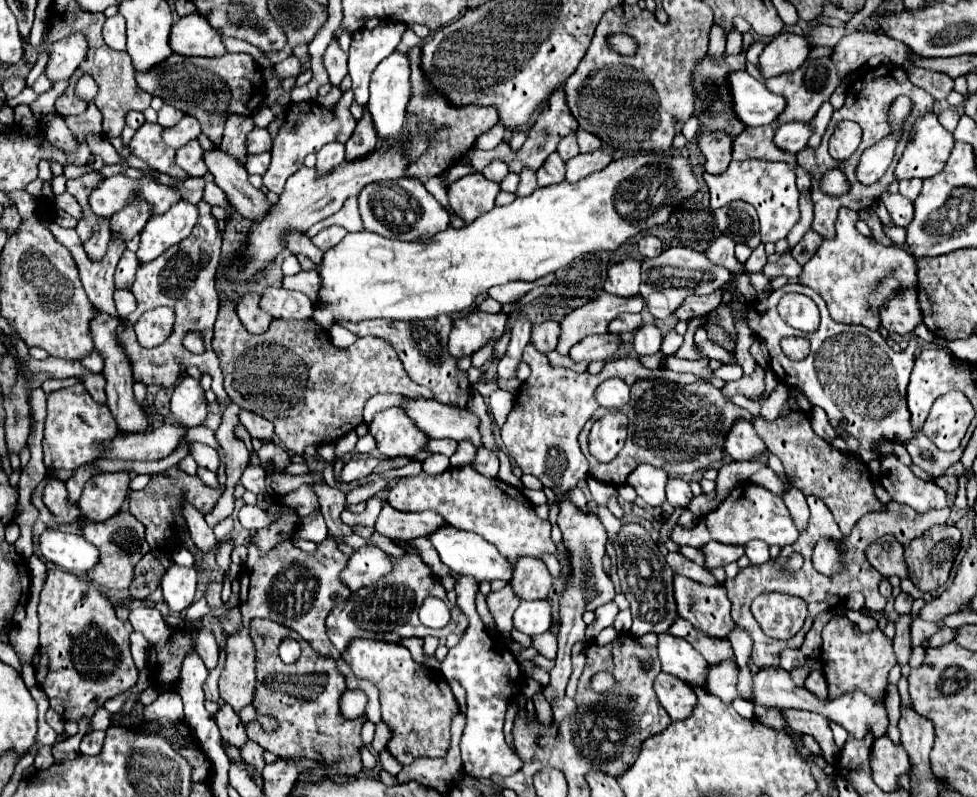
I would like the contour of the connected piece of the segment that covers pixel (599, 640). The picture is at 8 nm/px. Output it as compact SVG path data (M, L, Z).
M609 626L600 632L599 636L595 639L595 643L599 646L605 646L613 642L615 638L617 639L617 636L619 636L619 633L613 626Z

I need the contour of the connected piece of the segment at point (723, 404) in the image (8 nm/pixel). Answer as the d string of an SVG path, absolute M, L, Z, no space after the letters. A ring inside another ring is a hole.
M639 380L631 386L631 400L621 408L621 414L629 418L629 434L619 456L607 464L597 462L587 448L583 448L589 460L589 474L605 484L625 484L627 474L641 462L665 470L669 476L685 476L699 468L711 466L723 458L723 438L735 418L749 420L751 414L725 400L723 394L711 384L679 386L663 380ZM709 422L713 422L709 426ZM679 454L679 460L677 460Z

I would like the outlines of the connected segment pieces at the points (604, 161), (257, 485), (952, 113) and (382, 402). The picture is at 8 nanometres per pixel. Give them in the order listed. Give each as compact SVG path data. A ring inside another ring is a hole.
M603 150L589 152L589 154L577 154L575 158L571 158L567 162L567 176L565 176L565 180L575 184L575 182L587 178L593 172L603 170L611 160L613 160L611 154L607 154Z
M259 466L244 470L240 481L246 490L259 495L266 492L266 476L267 473Z
M955 108L943 110L943 112L939 114L939 122L941 122L949 132L953 132L953 130L957 128L957 124L959 124L959 112L957 112Z
M379 394L379 396L373 396L373 398L365 404L363 420L369 424L377 412L381 412L381 410L385 410L385 408L389 408L389 406L397 406L399 402L401 402L401 396L397 396L397 394L395 394L395 396L391 394L391 396L387 396L387 398L381 396L381 394Z

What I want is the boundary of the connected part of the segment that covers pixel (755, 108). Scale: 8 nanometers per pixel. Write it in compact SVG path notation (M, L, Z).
M747 70L729 72L727 84L733 98L733 112L745 126L773 124L785 108L785 98L771 94L765 84L747 74Z

